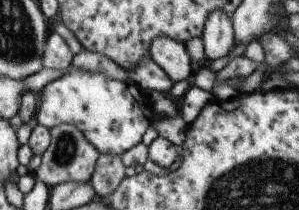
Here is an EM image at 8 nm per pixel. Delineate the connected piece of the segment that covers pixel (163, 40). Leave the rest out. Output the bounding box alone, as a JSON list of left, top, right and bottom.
[148,36,195,84]

